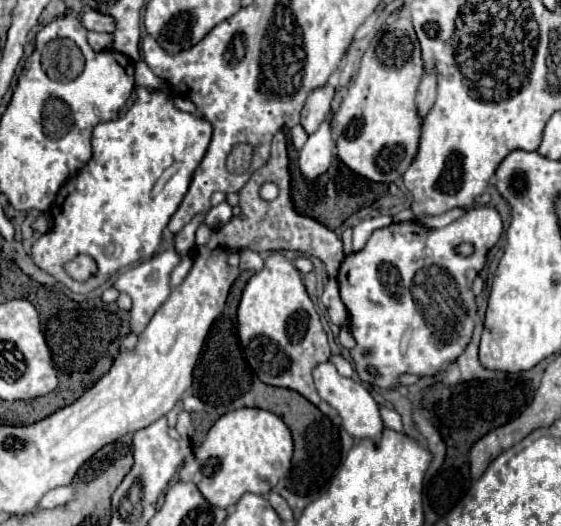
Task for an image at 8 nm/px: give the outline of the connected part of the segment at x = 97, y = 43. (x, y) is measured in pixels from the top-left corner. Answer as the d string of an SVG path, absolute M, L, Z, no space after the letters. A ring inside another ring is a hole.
M89 32L89 44L95 52L101 52L105 50L109 44L111 44L113 36L111 34L97 34L97 32Z

